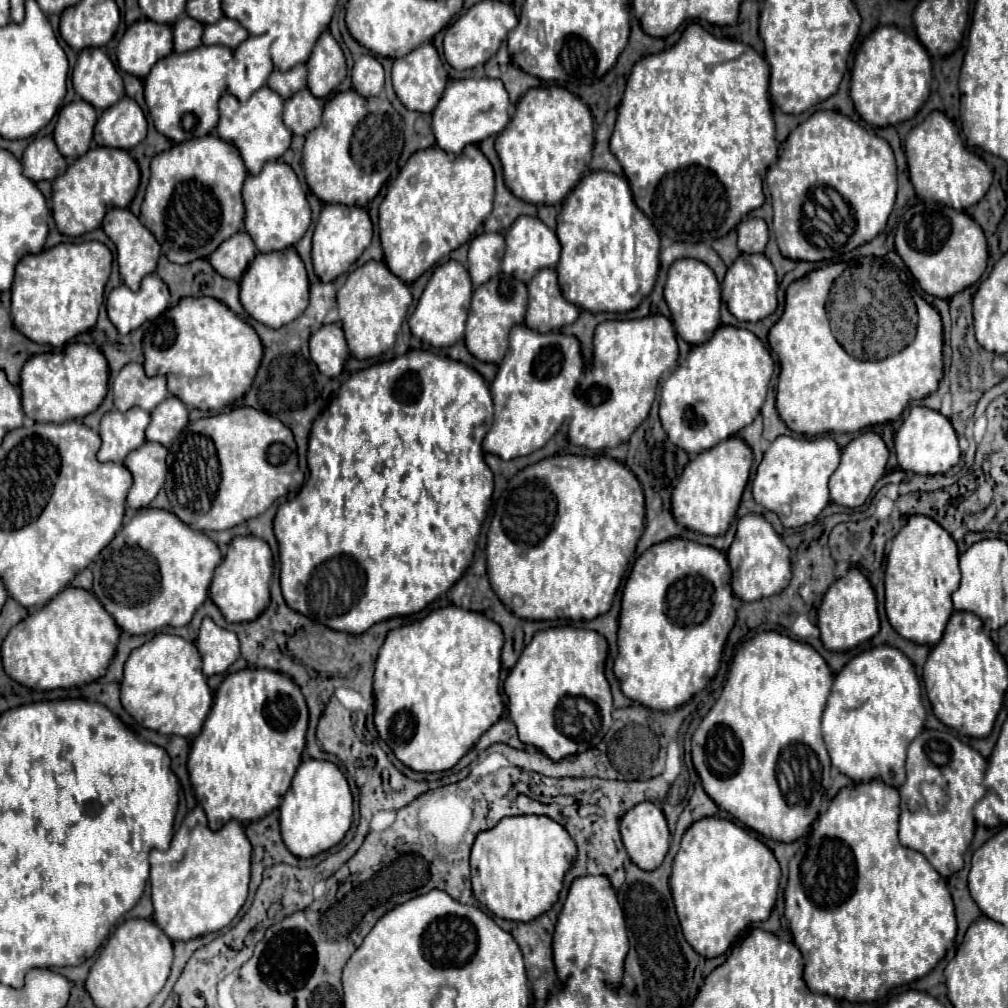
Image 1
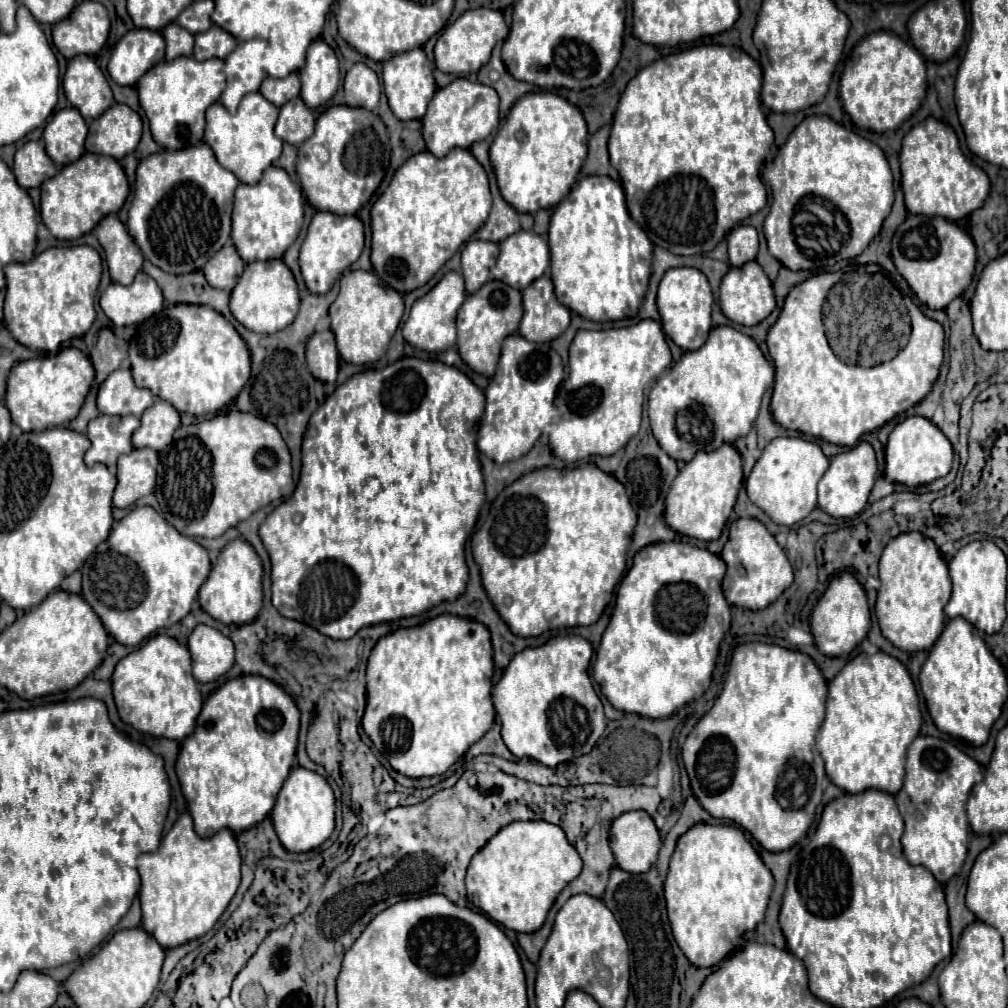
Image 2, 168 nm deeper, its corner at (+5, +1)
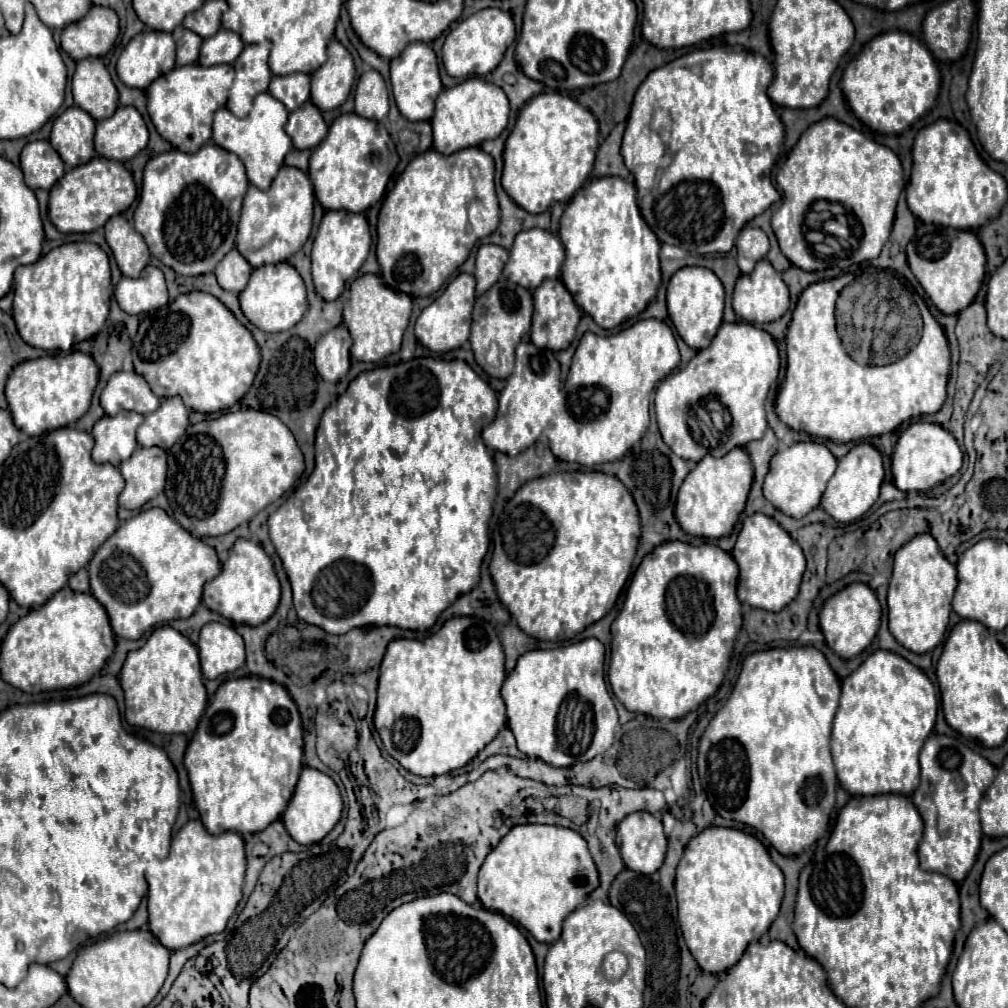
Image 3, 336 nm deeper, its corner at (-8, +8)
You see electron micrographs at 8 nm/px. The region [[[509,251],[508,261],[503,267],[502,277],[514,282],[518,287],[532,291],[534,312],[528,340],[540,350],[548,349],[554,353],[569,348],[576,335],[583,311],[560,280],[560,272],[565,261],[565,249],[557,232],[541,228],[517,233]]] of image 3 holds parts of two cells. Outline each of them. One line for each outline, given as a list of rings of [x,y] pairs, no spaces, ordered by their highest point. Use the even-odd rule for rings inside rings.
[[[541,228],[519,232],[514,238],[512,248],[508,251],[509,258],[503,267],[502,277],[514,282],[518,287],[525,288],[526,291],[536,291],[545,280],[560,279],[563,261],[565,261],[565,249],[557,232]]]
[[[548,279],[532,291],[534,312],[528,340],[540,350],[548,349],[554,353],[569,348],[576,335],[576,328],[581,321],[583,311],[562,284],[560,279]]]

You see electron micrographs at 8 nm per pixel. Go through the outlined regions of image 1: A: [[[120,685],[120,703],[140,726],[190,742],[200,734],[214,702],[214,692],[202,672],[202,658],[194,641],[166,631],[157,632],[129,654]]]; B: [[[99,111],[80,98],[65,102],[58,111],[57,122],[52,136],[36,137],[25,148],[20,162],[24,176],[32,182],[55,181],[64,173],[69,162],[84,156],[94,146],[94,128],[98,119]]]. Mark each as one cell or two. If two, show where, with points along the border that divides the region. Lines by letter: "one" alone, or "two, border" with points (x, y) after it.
A: one
B: two, border (52, 136), (56, 148), (68, 162)

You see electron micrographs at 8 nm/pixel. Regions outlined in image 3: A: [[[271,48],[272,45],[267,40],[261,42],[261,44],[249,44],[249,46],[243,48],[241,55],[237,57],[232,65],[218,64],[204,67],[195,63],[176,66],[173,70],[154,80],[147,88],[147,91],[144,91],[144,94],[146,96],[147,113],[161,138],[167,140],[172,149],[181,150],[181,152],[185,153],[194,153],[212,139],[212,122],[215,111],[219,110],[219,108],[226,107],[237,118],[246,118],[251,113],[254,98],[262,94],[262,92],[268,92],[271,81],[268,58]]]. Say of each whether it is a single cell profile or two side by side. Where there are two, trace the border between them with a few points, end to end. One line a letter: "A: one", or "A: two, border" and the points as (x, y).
A: two, border (232, 65), (233, 78), (225, 102), (226, 106)

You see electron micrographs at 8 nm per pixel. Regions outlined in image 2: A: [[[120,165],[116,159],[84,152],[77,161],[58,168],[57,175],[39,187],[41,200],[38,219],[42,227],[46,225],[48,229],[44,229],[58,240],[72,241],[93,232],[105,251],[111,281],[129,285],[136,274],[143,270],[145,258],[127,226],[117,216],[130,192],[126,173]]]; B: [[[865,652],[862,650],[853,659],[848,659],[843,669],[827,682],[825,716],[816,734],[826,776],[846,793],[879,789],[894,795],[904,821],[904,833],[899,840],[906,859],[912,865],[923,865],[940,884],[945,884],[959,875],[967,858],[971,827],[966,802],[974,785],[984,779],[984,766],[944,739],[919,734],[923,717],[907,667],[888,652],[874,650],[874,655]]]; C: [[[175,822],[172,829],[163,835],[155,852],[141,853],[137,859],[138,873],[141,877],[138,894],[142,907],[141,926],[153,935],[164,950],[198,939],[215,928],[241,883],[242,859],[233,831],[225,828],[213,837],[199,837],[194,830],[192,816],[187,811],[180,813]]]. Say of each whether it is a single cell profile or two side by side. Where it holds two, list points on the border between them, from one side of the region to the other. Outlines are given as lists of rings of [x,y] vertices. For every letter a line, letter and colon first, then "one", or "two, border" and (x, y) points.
A: two, border (116, 214), (106, 214), (95, 225), (92, 229), (93, 231)
B: two, border (918, 733), (907, 746), (904, 755), (902, 785), (893, 794)
C: one

